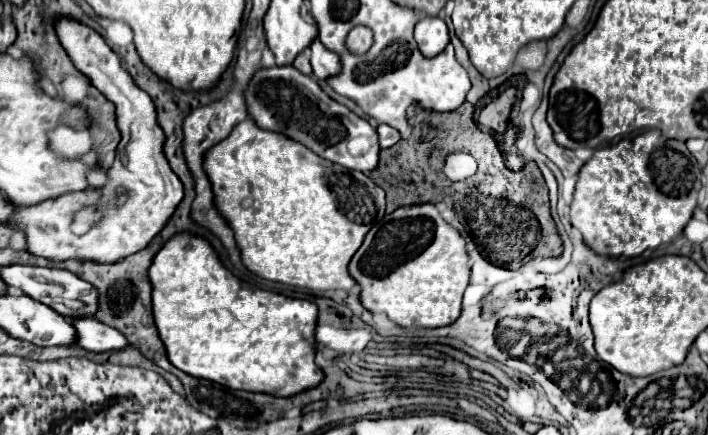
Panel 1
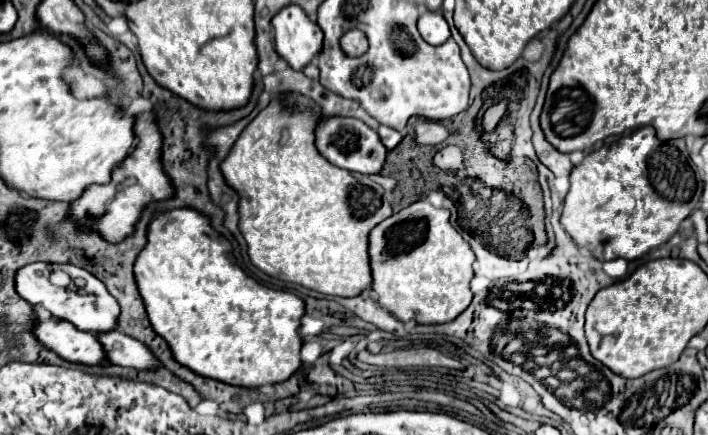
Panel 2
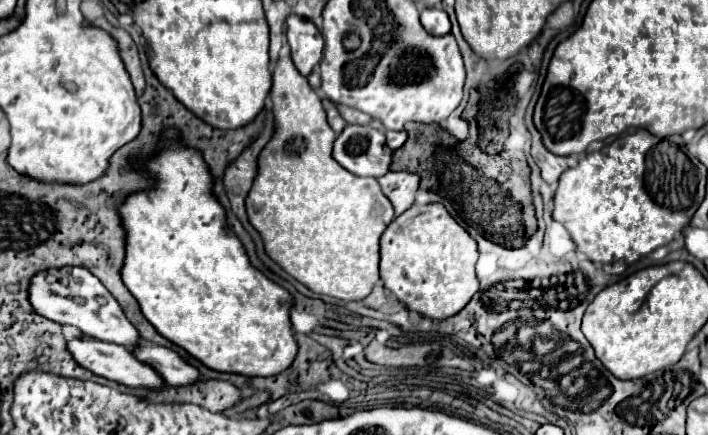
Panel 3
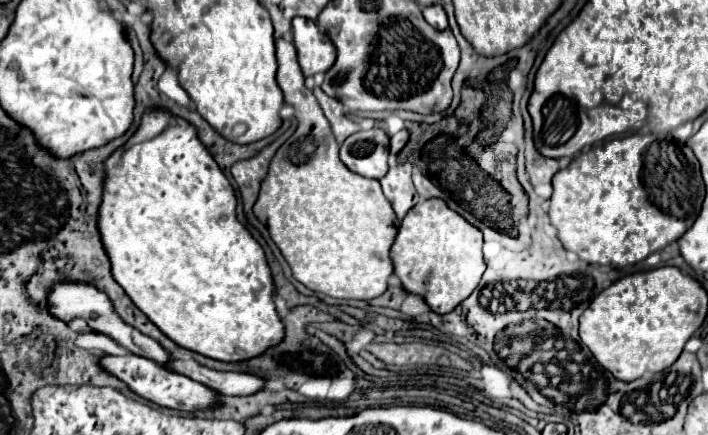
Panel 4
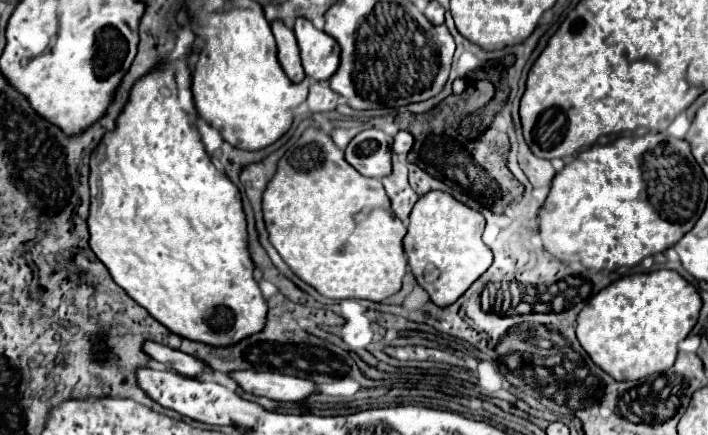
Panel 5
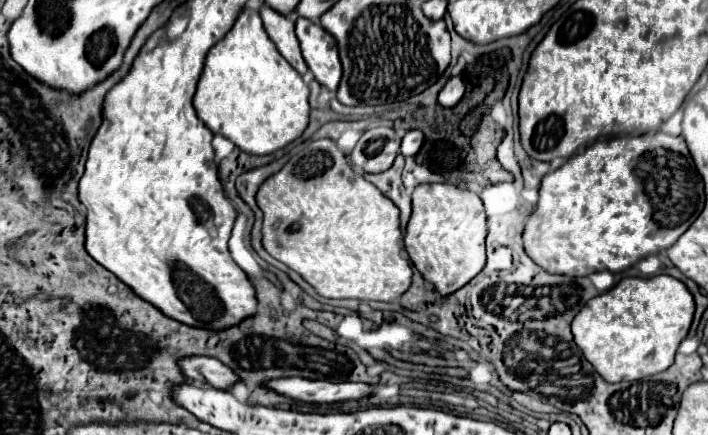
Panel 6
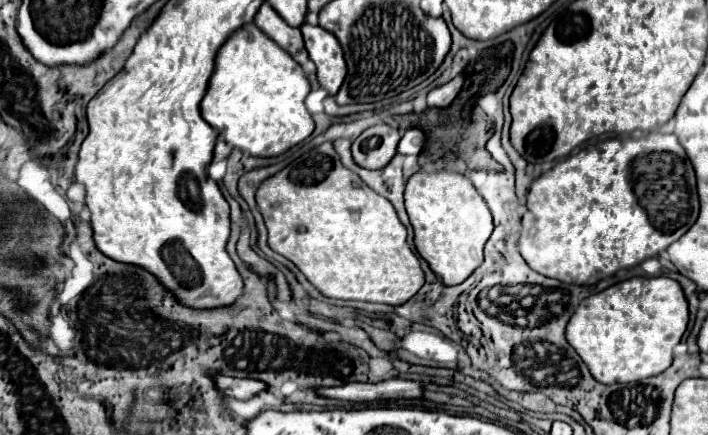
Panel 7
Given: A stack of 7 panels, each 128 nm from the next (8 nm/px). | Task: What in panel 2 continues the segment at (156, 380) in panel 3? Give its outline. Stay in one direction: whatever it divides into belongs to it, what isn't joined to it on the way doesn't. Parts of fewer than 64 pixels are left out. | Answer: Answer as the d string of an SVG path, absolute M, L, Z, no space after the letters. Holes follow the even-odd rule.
M40 318L36 326L36 336L46 348L58 352L58 356L68 362L86 366L110 364L98 338L88 332L80 332L74 324L66 320L56 322L54 318Z

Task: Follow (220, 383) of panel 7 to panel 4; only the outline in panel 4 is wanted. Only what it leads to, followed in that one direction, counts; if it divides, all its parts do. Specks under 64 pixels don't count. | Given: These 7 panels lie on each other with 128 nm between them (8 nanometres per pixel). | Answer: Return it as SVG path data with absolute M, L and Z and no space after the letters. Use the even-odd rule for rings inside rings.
M72 282L56 284L56 286L52 288L52 294L48 296L48 304L50 304L50 312L56 314L58 318L62 318L62 320L68 322L68 320L72 320L74 316L80 316L80 318L84 318L84 320L90 324L92 330L110 336L112 340L116 340L118 344L122 344L124 348L128 348L128 350L130 350L132 354L136 354L136 356L144 356L144 358L156 360L160 366L166 366L168 360L172 360L170 352L164 350L154 338L148 338L146 334L142 334L142 332L138 332L136 328L132 328L132 326L128 326L126 322L122 322L122 320L116 316L114 308L112 308L112 302L108 300L108 296L102 294L100 290L96 290L96 288L90 286L90 284L72 284Z

